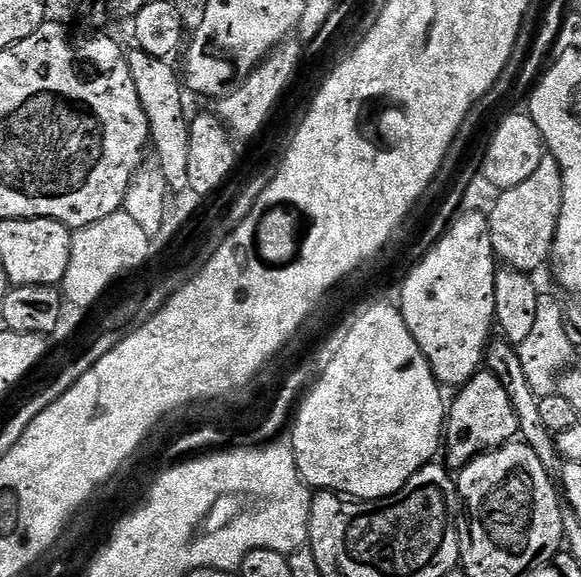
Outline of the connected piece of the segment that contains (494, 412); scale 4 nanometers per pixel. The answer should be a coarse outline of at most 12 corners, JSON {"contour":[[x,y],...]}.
{"contour":[[479,371],[448,405],[445,464],[470,461],[519,436],[496,374]]}

